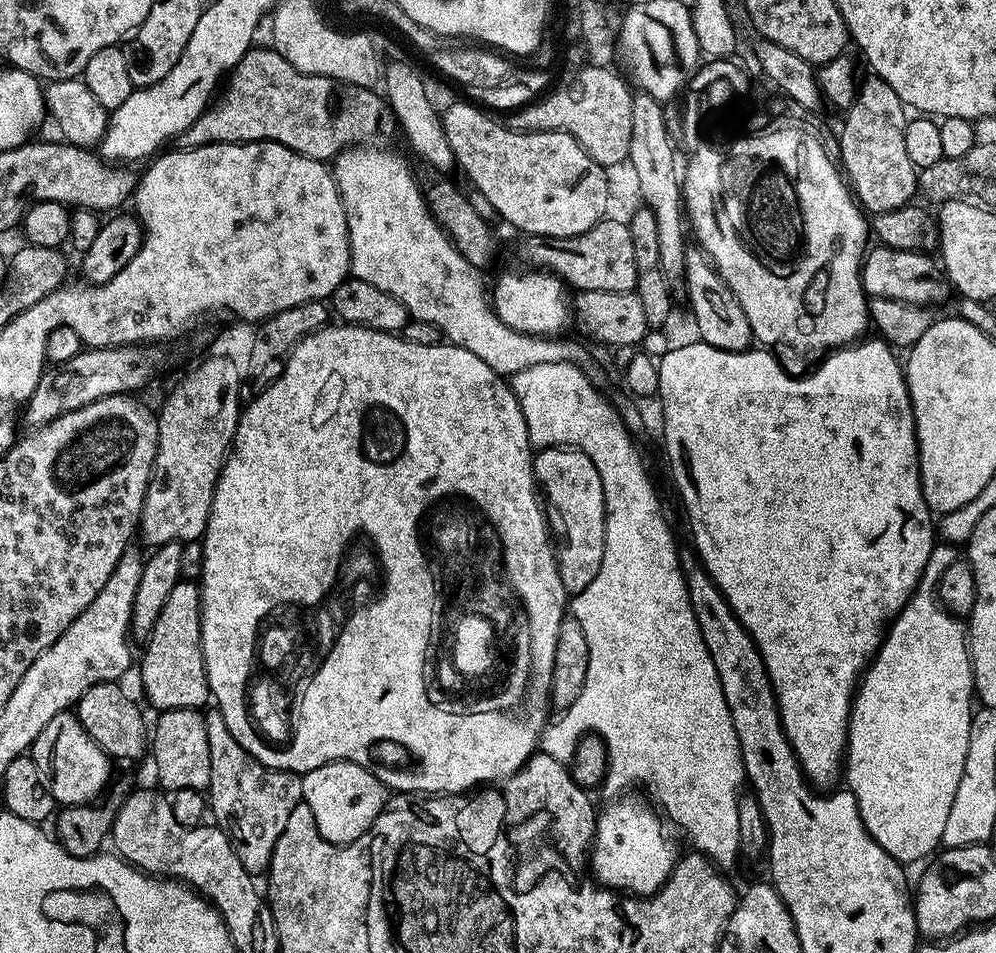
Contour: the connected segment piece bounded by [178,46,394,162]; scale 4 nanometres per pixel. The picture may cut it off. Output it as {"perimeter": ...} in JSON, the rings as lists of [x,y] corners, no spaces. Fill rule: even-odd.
{"perimeter":[[[253,46],[227,73],[226,83],[219,89],[218,95],[182,133],[178,144],[181,149],[186,149],[201,148],[203,144],[254,144],[257,140],[269,140],[311,160],[328,162],[345,148],[371,145],[375,136],[384,136],[391,128],[394,128],[392,110],[379,91],[342,84],[325,76],[311,76],[290,66],[290,62],[286,62],[286,58],[282,58],[275,48]]]}

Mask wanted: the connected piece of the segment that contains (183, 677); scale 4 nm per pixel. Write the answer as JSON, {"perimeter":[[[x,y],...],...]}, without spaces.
{"perimeter":[[[181,578],[170,590],[170,598],[166,598],[166,606],[162,606],[162,614],[158,614],[158,622],[154,622],[154,630],[143,645],[144,657],[139,657],[140,684],[148,695],[150,703],[156,710],[169,708],[203,709],[204,703],[209,703],[210,693],[208,679],[204,669],[204,655],[202,654],[202,630],[200,629],[200,585],[196,580]]]}

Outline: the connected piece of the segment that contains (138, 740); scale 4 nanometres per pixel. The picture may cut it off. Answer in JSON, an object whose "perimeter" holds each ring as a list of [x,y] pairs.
{"perimeter":[[[119,683],[95,684],[82,694],[74,705],[74,715],[80,722],[86,734],[102,746],[102,750],[114,760],[140,760],[145,759],[150,734],[148,722],[145,722],[141,710],[132,702],[126,693],[120,689]]]}

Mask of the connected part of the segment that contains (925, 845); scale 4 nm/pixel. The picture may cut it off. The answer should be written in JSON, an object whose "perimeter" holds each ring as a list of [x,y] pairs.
{"perimeter":[[[940,542],[933,547],[928,564],[924,568],[924,575],[920,577],[919,588],[908,599],[908,605],[900,611],[900,615],[892,621],[887,629],[883,644],[880,645],[876,656],[863,673],[856,694],[852,697],[852,715],[848,717],[846,767],[842,772],[843,779],[845,781],[848,779],[847,791],[854,794],[862,822],[869,834],[876,837],[878,846],[882,846],[882,850],[889,852],[895,860],[900,861],[901,865],[904,866],[909,866],[908,864],[914,863],[915,860],[925,859],[924,861],[927,861],[941,847],[942,829],[946,826],[946,817],[950,814],[950,806],[954,806],[954,794],[958,794],[958,782],[962,782],[962,770],[966,766],[966,750],[970,746],[970,722],[974,711],[972,654],[968,650],[965,625],[941,604],[937,592],[940,575],[944,573],[946,566],[953,564],[957,558],[957,549],[950,543]]]}

